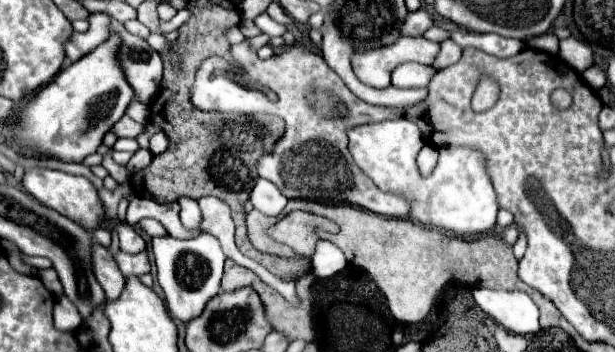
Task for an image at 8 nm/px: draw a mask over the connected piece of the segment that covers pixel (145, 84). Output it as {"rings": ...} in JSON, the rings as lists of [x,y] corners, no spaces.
{"rings":[[[112,19],[112,33],[116,31],[124,39],[120,59],[122,59],[122,67],[126,71],[128,83],[132,85],[134,93],[140,97],[142,103],[150,103],[160,89],[162,57],[146,43],[146,39],[130,35],[126,29],[122,29],[122,23]]]}

